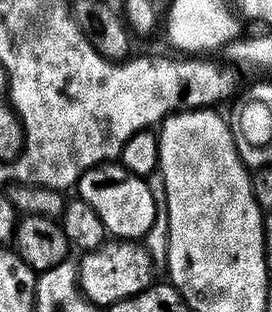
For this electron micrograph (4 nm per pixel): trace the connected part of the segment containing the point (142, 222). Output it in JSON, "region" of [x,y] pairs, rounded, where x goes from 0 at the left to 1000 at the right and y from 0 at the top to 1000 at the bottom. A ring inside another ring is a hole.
{"region":[[[401,519],[368,526],[357,538],[324,538],[294,564],[287,593],[290,638],[320,647],[346,683],[360,686],[371,702],[375,724],[397,750],[445,769],[526,772],[570,705],[570,647],[566,625],[551,615],[551,596],[540,574],[526,564],[496,564],[478,558],[478,545],[463,545],[456,529],[438,519]]]}

